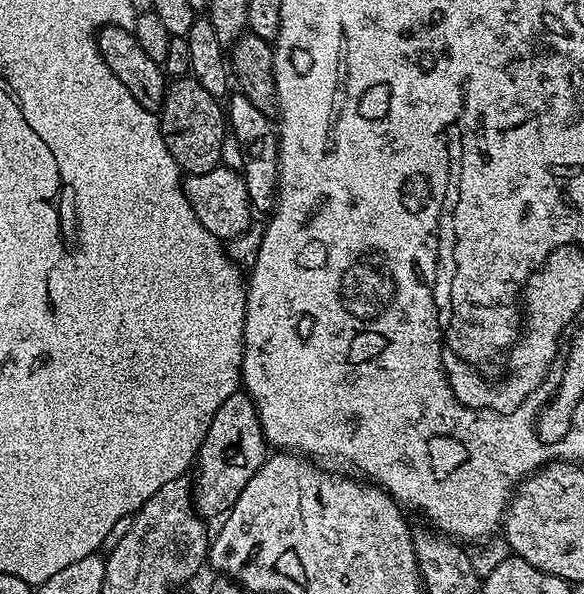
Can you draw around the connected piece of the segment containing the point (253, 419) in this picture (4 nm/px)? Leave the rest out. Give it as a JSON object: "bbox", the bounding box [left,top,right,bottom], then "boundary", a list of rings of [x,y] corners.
{"bbox":[192,389,268,521],"boundary":[[[240,389],[232,393],[232,397],[228,397],[220,409],[216,409],[216,417],[212,417],[212,425],[208,425],[208,433],[198,450],[198,476],[193,476],[192,479],[195,511],[207,521],[225,516],[232,505],[236,505],[240,489],[252,481],[267,458],[268,444],[262,432],[260,417],[256,413],[254,402]]]}

